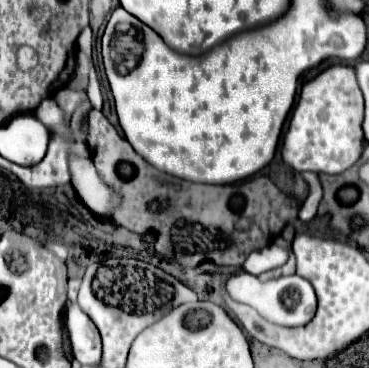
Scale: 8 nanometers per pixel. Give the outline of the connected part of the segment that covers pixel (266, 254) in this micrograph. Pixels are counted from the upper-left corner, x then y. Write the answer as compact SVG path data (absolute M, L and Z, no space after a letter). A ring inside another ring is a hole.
M271 244L267 248L261 248L261 250L253 250L247 260L243 262L243 270L249 272L249 274L263 274L267 270L273 270L273 268L279 268L287 262L287 250Z

